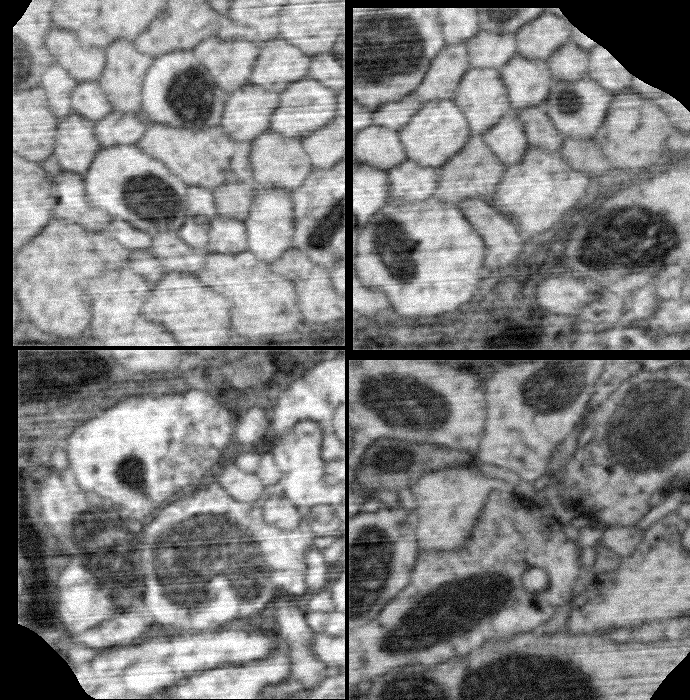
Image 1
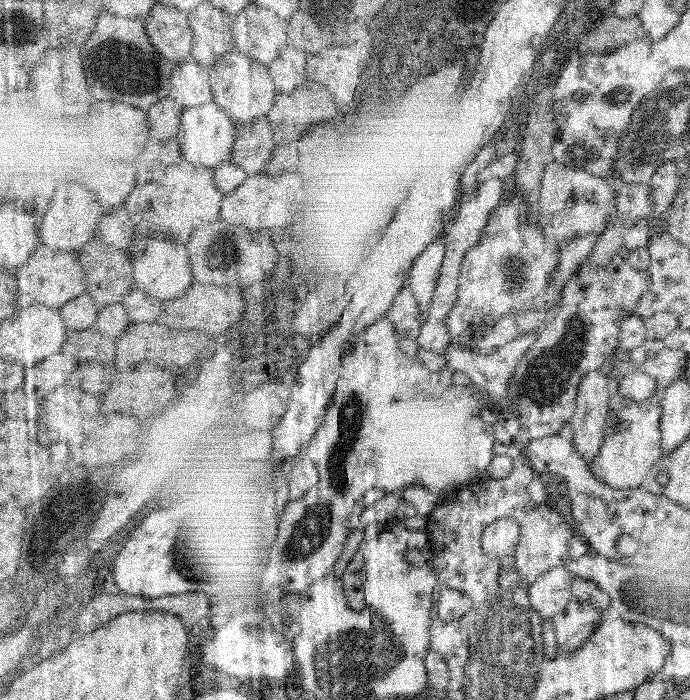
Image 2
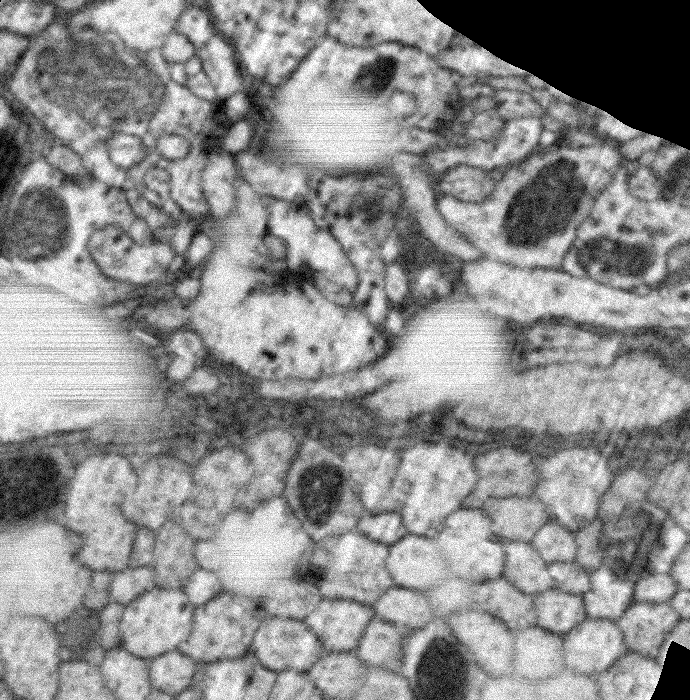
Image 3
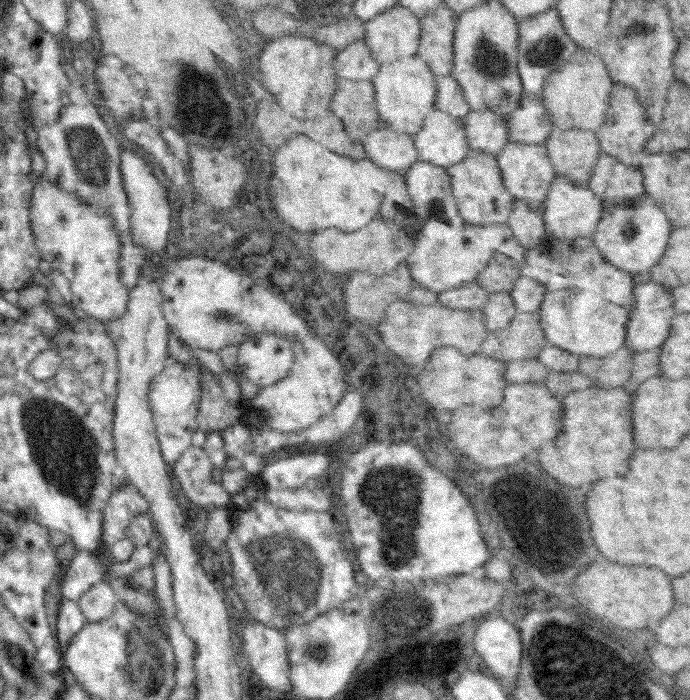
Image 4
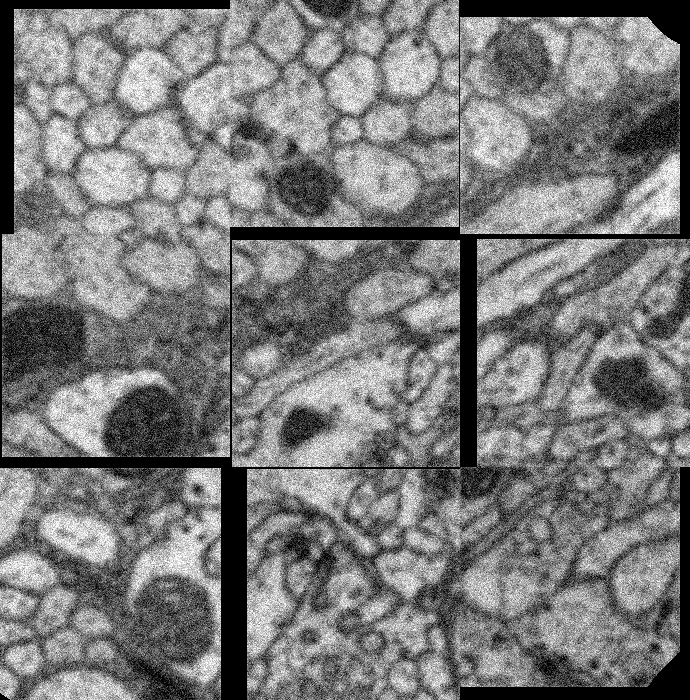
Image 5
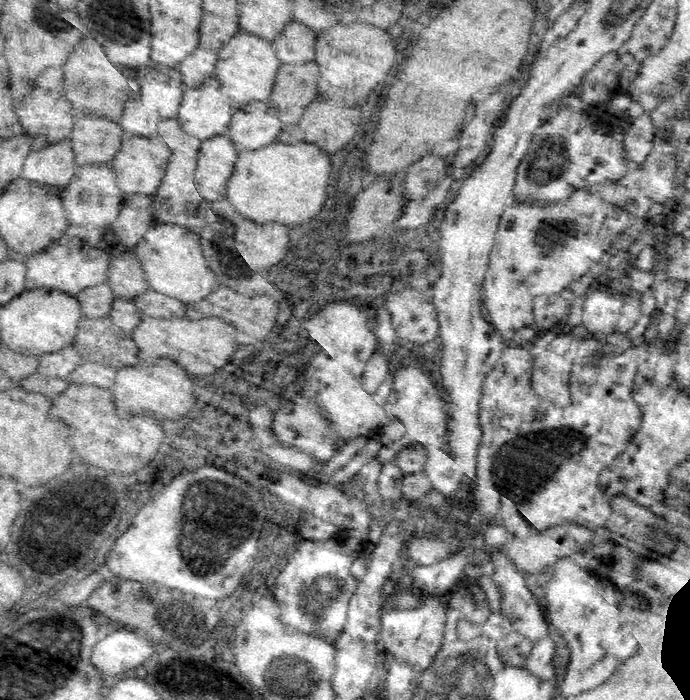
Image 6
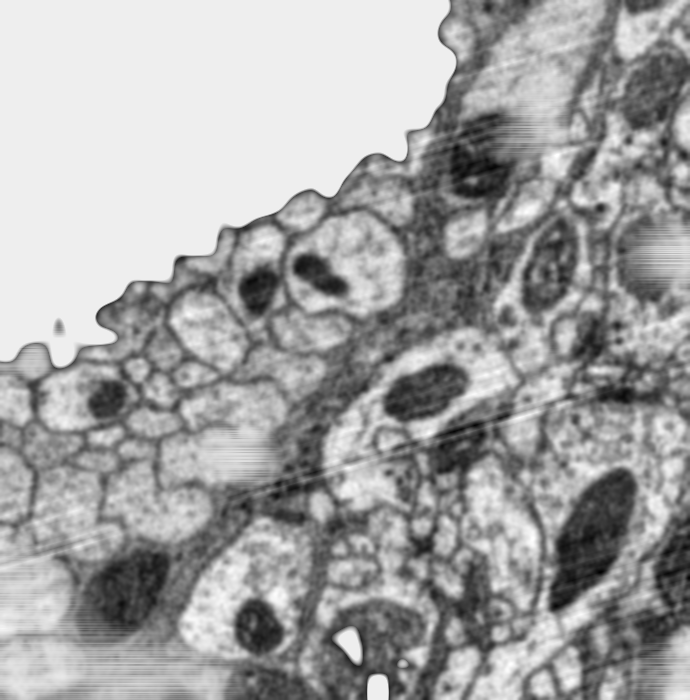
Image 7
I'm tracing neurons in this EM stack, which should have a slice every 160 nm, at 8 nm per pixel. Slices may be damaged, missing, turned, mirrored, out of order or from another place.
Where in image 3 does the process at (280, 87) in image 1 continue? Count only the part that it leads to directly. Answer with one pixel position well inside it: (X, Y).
(340, 678)

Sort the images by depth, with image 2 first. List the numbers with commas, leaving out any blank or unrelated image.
2, 5, 3, 6, 4, 7, 1

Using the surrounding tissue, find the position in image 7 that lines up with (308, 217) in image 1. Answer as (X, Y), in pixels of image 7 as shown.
(249, 319)

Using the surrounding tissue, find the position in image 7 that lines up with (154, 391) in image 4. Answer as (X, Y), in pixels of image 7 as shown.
(495, 469)

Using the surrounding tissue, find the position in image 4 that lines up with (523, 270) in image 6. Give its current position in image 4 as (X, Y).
(91, 246)

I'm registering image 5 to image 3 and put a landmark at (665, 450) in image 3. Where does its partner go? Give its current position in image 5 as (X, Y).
(599, 130)

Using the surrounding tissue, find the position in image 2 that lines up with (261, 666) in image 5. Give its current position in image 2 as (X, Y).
(428, 655)

